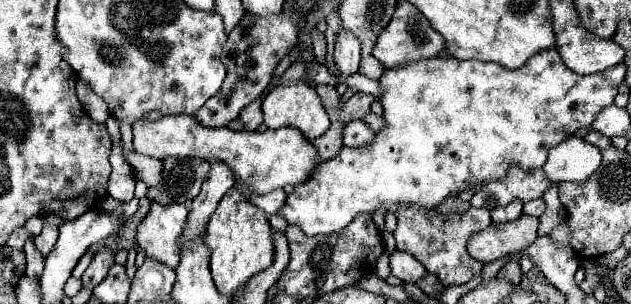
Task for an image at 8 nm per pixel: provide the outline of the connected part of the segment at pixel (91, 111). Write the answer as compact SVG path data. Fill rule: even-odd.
M78 80L78 84L76 84L76 94L78 94L84 110L88 112L88 116L90 116L94 122L104 124L104 122L108 120L110 112L108 112L106 102L102 102L102 98L100 98L98 94L94 94L94 90L90 90L90 86L86 86L86 82Z

